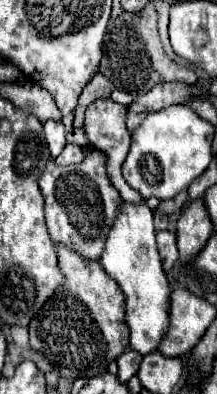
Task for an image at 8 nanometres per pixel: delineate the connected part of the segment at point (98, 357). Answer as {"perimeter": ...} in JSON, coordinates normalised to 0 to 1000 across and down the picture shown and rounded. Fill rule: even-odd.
{"perimeter":[[[295,619],[258,624],[267,635],[267,665],[276,665],[276,685],[304,701],[304,716],[286,726],[276,741],[258,741],[157,802],[157,812],[138,812],[138,878],[175,893],[194,893],[230,924],[258,934],[267,949],[304,954],[304,959],[424,959],[424,954],[461,954],[488,949],[498,924],[525,919],[581,883],[590,883],[590,822],[571,812],[571,751],[562,736],[544,736],[535,711],[516,711],[479,680],[461,675],[461,665],[442,660],[396,660],[387,650],[369,650],[359,640],[304,629]]]}

